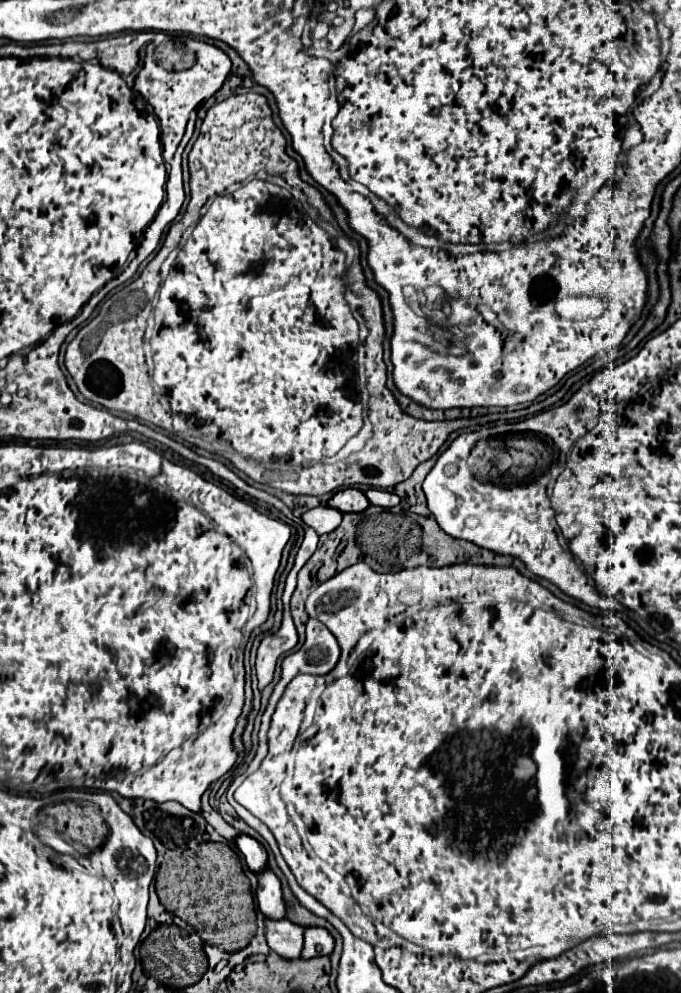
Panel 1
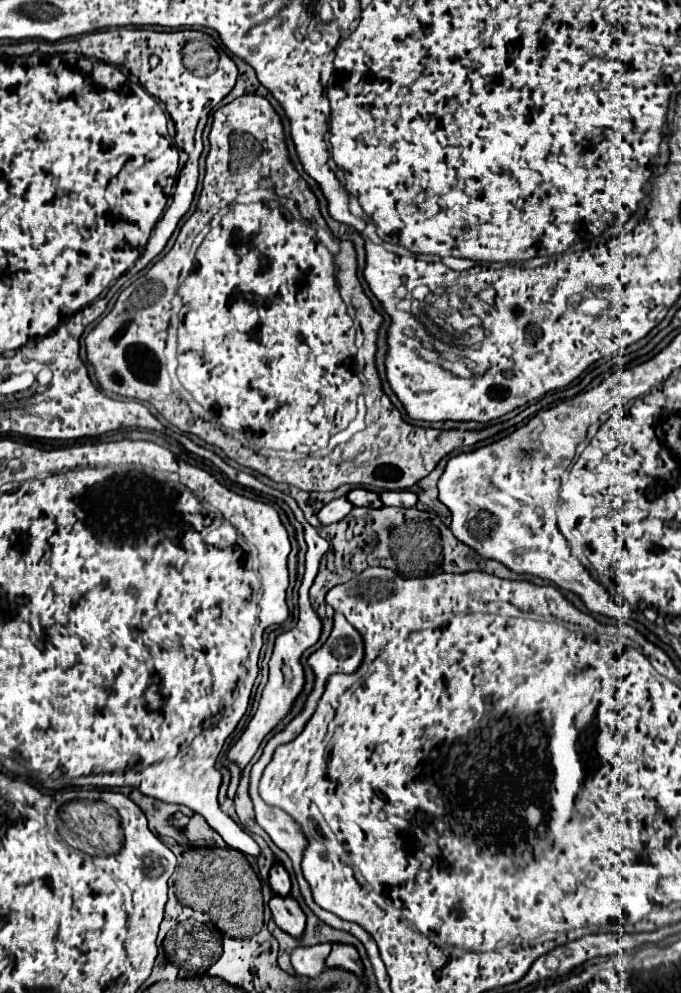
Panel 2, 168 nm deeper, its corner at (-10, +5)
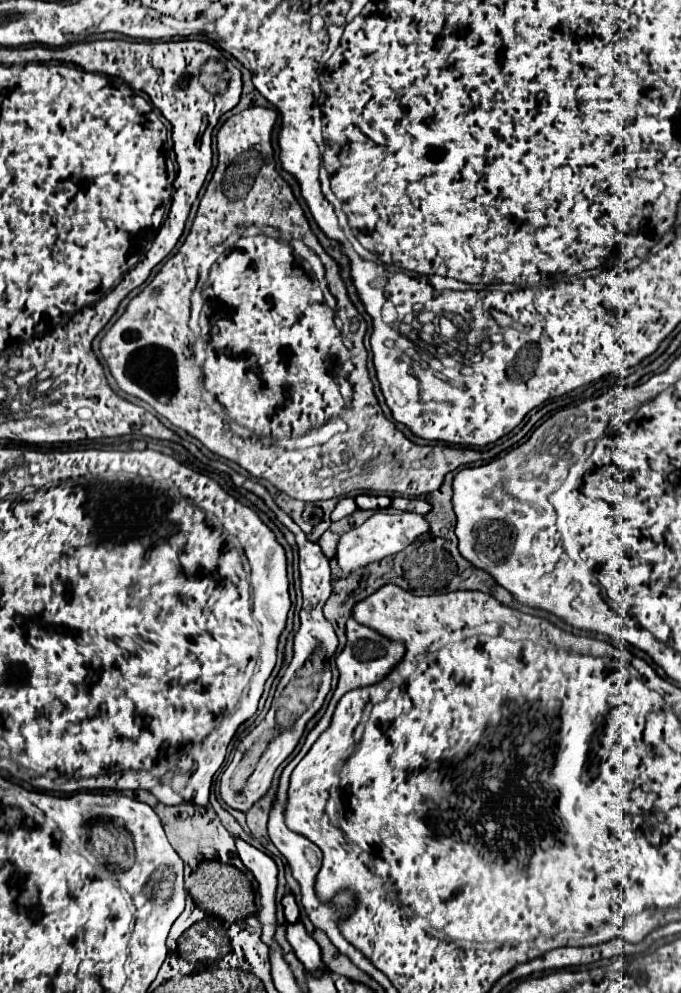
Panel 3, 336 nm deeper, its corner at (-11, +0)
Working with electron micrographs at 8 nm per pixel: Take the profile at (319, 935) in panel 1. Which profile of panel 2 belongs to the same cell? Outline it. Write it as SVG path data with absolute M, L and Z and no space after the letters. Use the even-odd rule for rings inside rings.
M331 943L331 953L327 955L325 961L329 967L341 967L341 969L349 969L355 975L361 975L363 965L359 959L359 953L353 945L349 943Z

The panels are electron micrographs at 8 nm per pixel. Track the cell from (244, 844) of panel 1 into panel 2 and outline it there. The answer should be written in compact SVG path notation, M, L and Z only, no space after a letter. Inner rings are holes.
M275 861L271 865L269 871L269 885L277 895L287 895L291 891L291 881L289 881L289 873L285 871L285 867L281 865L281 861Z

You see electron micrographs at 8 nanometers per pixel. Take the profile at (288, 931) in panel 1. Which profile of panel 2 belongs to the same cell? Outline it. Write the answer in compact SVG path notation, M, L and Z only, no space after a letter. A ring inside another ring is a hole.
M329 943L311 945L311 947L295 947L291 951L291 963L297 975L315 977L327 967L325 965L327 955L329 955Z

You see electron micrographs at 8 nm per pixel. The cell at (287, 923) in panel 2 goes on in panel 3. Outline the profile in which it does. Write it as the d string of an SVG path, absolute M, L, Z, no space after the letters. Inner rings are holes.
M302 922L288 924L286 932L288 932L288 942L292 944L298 960L304 964L304 968L306 968L308 974L326 970L326 964L322 962L322 952L320 952L318 942L306 932L306 928L304 928Z

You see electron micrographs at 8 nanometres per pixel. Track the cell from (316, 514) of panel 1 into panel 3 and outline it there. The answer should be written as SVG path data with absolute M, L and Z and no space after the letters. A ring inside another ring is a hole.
M342 498L342 500L338 502L338 506L334 508L334 512L332 512L332 520L336 522L336 520L340 520L340 518L344 518L344 516L350 516L356 508L358 508L358 506L356 506L354 498Z

